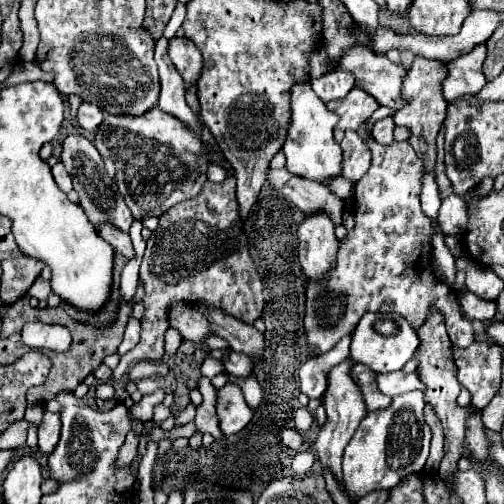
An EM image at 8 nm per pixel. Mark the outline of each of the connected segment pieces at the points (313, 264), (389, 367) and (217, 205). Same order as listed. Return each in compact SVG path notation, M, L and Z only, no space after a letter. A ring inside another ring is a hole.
M310 214L298 226L298 260L306 278L320 278L334 266L338 238L324 214Z
M364 314L364 318L360 318L358 326L352 332L352 344L350 344L350 360L352 362L360 362L366 364L370 370L378 372L394 372L394 370L402 370L402 366L412 358L414 350L418 348L420 340L416 336L416 332L408 326L408 322L402 316L394 316L392 320L392 332L390 334L380 334L376 330L376 322L382 320L384 316L380 314Z
M226 176L224 182L204 182L204 190L188 202L178 202L160 216L158 228L148 238L148 246L140 266L140 284L144 288L144 318L140 342L122 356L112 372L112 380L126 374L132 362L160 360L164 356L164 332L168 330L166 308L172 302L200 302L206 300L226 314L252 324L260 318L264 308L264 294L260 276L248 254L246 236L238 216L236 178Z

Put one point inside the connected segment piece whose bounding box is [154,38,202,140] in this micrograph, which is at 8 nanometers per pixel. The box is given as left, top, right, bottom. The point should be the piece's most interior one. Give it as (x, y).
(172, 88)

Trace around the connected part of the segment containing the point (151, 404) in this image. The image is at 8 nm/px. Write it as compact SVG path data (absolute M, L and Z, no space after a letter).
M160 388L160 390L156 390L154 394L148 394L148 396L144 396L138 404L134 404L134 408L130 410L130 416L132 416L132 420L136 420L136 422L146 422L146 420L152 420L152 414L154 414L154 408L158 406L158 404L162 404L162 400L164 400L164 390Z

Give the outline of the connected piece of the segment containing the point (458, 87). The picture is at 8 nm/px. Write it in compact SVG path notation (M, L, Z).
M486 44L474 46L472 52L446 64L448 76L442 80L442 96L446 102L454 102L462 96L472 96L480 92L486 84L482 64L486 60Z

